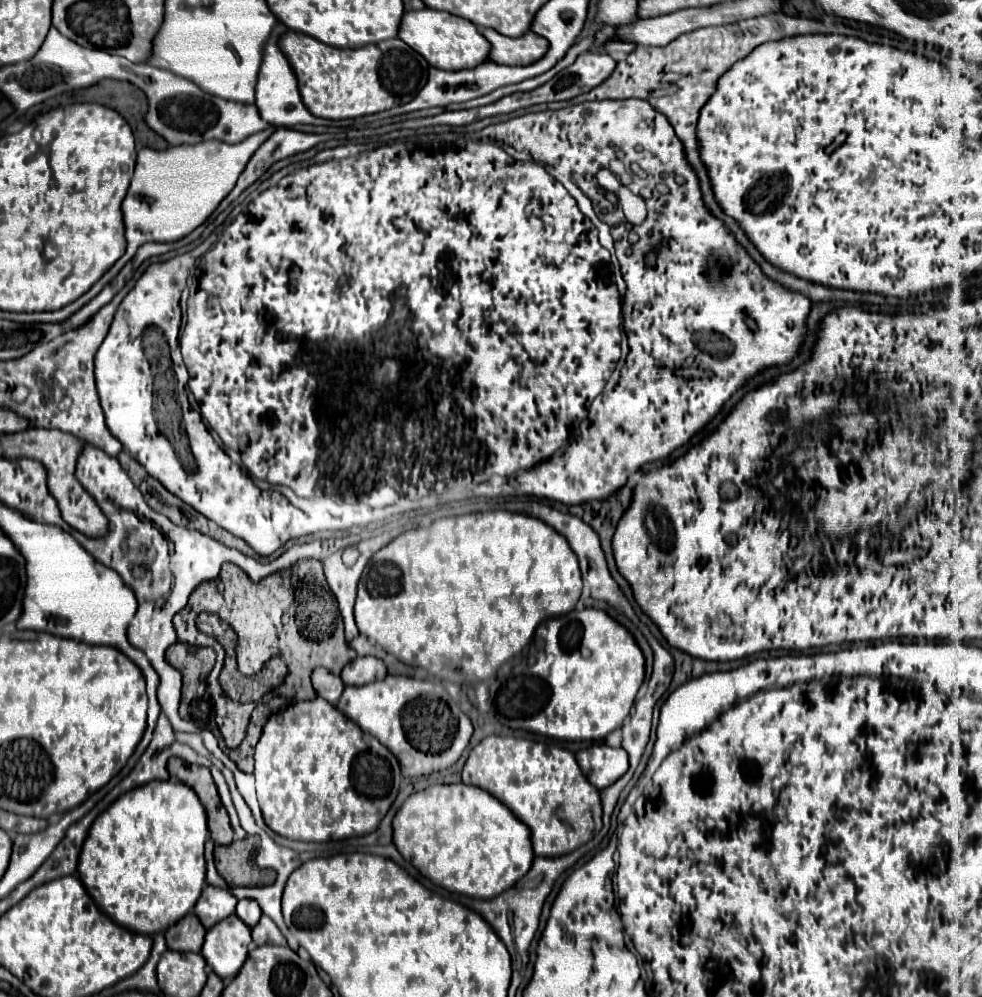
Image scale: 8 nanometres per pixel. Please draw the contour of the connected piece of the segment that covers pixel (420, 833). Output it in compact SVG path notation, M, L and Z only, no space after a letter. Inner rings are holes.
M434 784L412 794L392 820L394 846L434 884L472 898L494 898L512 888L534 860L530 830L486 790L468 784Z

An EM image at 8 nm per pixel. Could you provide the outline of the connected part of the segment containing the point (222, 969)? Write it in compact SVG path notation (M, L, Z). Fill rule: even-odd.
M232 914L206 932L202 956L220 978L228 978L242 968L250 942L250 928Z

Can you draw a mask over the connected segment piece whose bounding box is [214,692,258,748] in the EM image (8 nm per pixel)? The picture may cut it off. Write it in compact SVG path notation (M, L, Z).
M222 692L220 698L214 700L214 706L216 706L216 724L224 736L226 746L238 748L240 742L244 740L250 714L258 704L256 702L248 702L248 704L234 702Z

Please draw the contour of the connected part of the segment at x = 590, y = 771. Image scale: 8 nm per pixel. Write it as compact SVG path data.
M606 744L590 746L576 754L576 760L590 784L596 790L604 790L614 784L628 770L628 756L622 748L610 748Z

